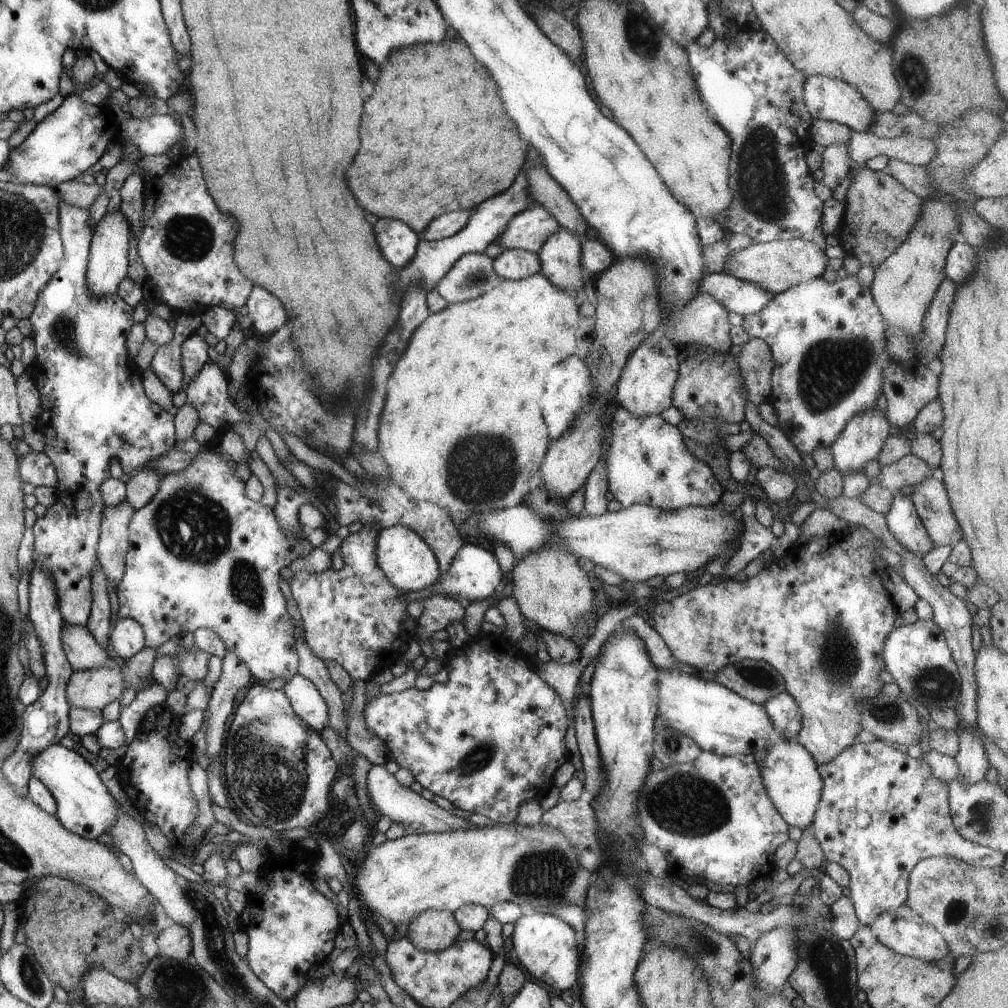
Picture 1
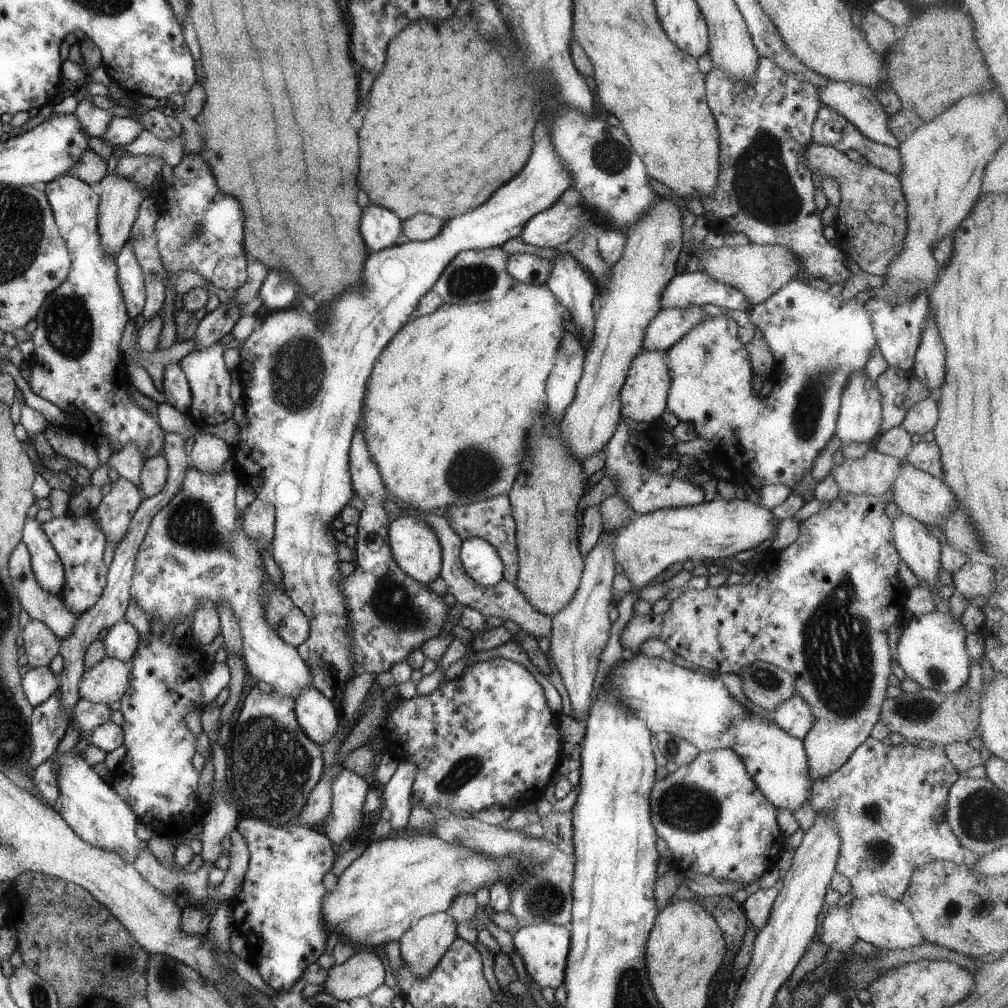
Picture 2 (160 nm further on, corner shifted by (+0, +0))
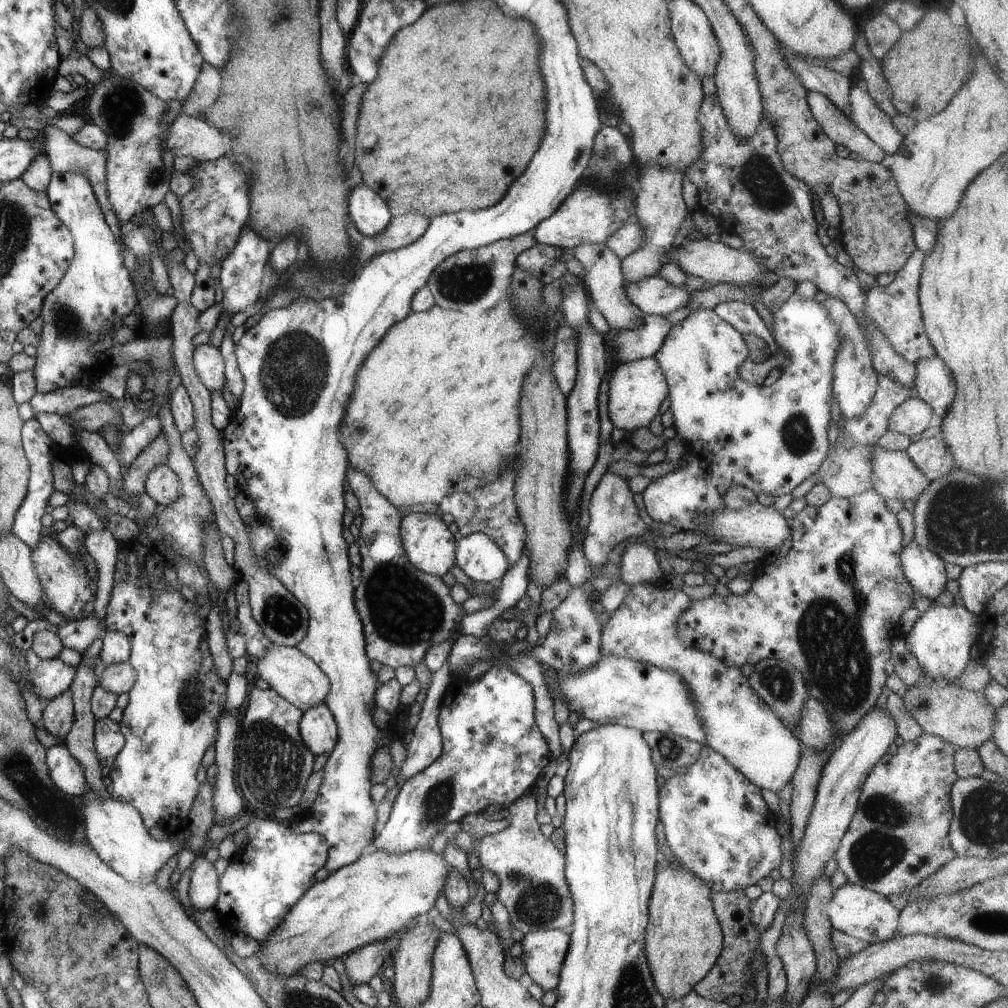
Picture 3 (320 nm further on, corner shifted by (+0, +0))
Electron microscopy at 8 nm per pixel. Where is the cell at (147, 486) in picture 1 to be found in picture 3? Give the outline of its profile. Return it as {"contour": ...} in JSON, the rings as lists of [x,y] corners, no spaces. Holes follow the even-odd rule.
{"contour":[[[160,464],[148,474],[146,492],[160,508],[172,505],[182,493],[179,476],[166,464]]]}

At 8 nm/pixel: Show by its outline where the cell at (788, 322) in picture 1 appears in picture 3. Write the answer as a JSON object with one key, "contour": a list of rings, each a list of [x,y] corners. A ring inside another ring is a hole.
{"contour":[[[794,293],[786,302],[783,302],[780,308],[775,313],[772,313],[772,315],[774,320],[772,327],[772,331],[774,332],[773,338],[777,344],[777,348],[784,351],[786,356],[790,358],[790,364],[785,365],[781,370],[782,376],[780,376],[772,386],[749,384],[738,374],[738,366],[748,360],[750,351],[742,338],[743,335],[740,334],[736,328],[732,328],[726,320],[722,320],[712,309],[696,310],[696,312],[692,312],[692,314],[684,318],[681,322],[674,324],[672,330],[668,332],[668,336],[666,336],[662,348],[654,354],[653,358],[656,358],[656,362],[660,364],[660,369],[668,384],[668,396],[670,396],[669,410],[672,411],[672,416],[674,416],[673,428],[676,430],[677,437],[681,438],[682,442],[685,442],[687,445],[688,453],[684,458],[687,460],[688,466],[682,466],[682,468],[678,468],[678,470],[666,474],[666,476],[662,476],[662,478],[653,479],[646,487],[646,490],[642,492],[646,512],[650,515],[652,520],[658,523],[671,524],[678,529],[678,532],[702,528],[702,518],[706,516],[706,512],[712,514],[712,512],[716,512],[718,508],[725,506],[722,496],[726,494],[726,490],[734,483],[734,478],[736,478],[735,484],[752,489],[752,492],[754,492],[756,496],[764,492],[764,494],[772,494],[774,497],[780,497],[784,494],[792,493],[804,480],[815,475],[820,469],[820,466],[822,466],[822,462],[829,456],[830,442],[828,440],[828,430],[830,427],[830,412],[833,403],[832,396],[834,396],[834,392],[832,391],[832,380],[834,378],[832,368],[834,368],[836,352],[840,352],[840,348],[842,348],[842,344],[844,344],[844,334],[840,334],[840,328],[838,328],[836,322],[828,316],[828,308],[824,306],[823,302],[815,301],[814,297],[802,298],[802,296],[798,296],[798,294]]]}

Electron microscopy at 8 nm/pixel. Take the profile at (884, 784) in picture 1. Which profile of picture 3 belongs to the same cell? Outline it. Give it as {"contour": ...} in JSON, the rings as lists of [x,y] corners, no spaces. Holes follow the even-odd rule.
{"contour":[[[923,734],[912,742],[902,744],[896,754],[884,754],[872,766],[872,772],[860,788],[858,810],[852,816],[852,823],[836,850],[838,869],[844,872],[849,883],[888,898],[892,895],[908,896],[912,888],[920,886],[928,876],[957,857],[949,840],[949,827],[952,823],[950,792],[959,780],[954,766],[956,748],[942,738]]]}

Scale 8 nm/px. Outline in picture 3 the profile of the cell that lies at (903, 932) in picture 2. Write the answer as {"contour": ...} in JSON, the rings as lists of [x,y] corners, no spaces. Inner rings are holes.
{"contour":[[[851,883],[834,890],[834,896],[826,908],[830,925],[853,938],[862,940],[867,945],[886,942],[896,936],[900,910],[892,905],[890,898]]]}

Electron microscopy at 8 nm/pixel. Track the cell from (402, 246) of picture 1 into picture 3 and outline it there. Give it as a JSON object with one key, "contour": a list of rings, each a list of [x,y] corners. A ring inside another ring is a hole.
{"contour":[[[364,184],[356,186],[350,192],[348,212],[358,232],[370,238],[380,236],[393,218],[388,204],[372,188]]]}

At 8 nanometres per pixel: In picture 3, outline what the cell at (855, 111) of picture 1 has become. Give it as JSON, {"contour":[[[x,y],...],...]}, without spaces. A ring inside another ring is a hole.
{"contour":[[[861,84],[850,88],[850,119],[874,142],[887,156],[894,155],[902,147],[904,137],[892,125],[891,118],[879,108],[868,90]]]}

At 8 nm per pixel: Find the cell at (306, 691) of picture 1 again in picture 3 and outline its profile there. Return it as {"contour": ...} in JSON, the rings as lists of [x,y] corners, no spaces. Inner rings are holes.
{"contour":[[[324,702],[306,710],[300,718],[299,732],[303,742],[316,757],[332,753],[337,744],[337,725]]]}

